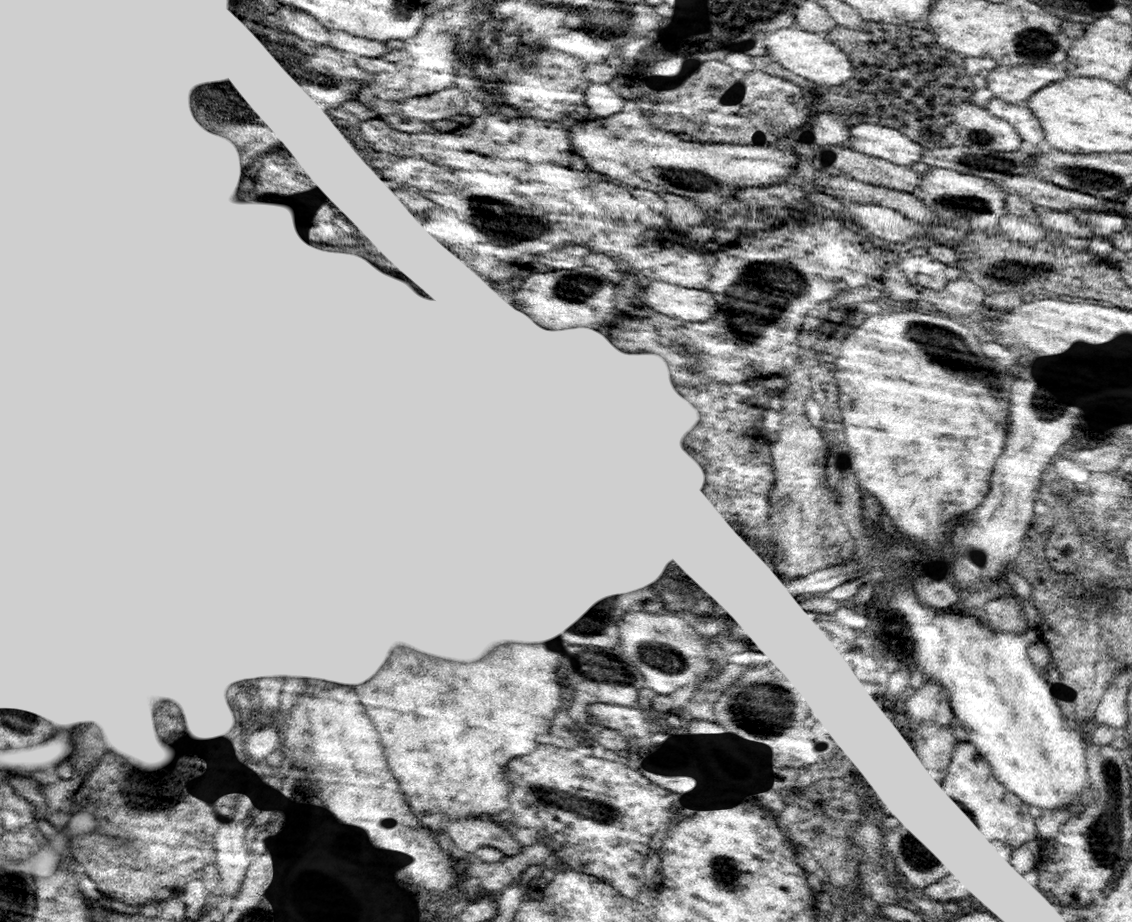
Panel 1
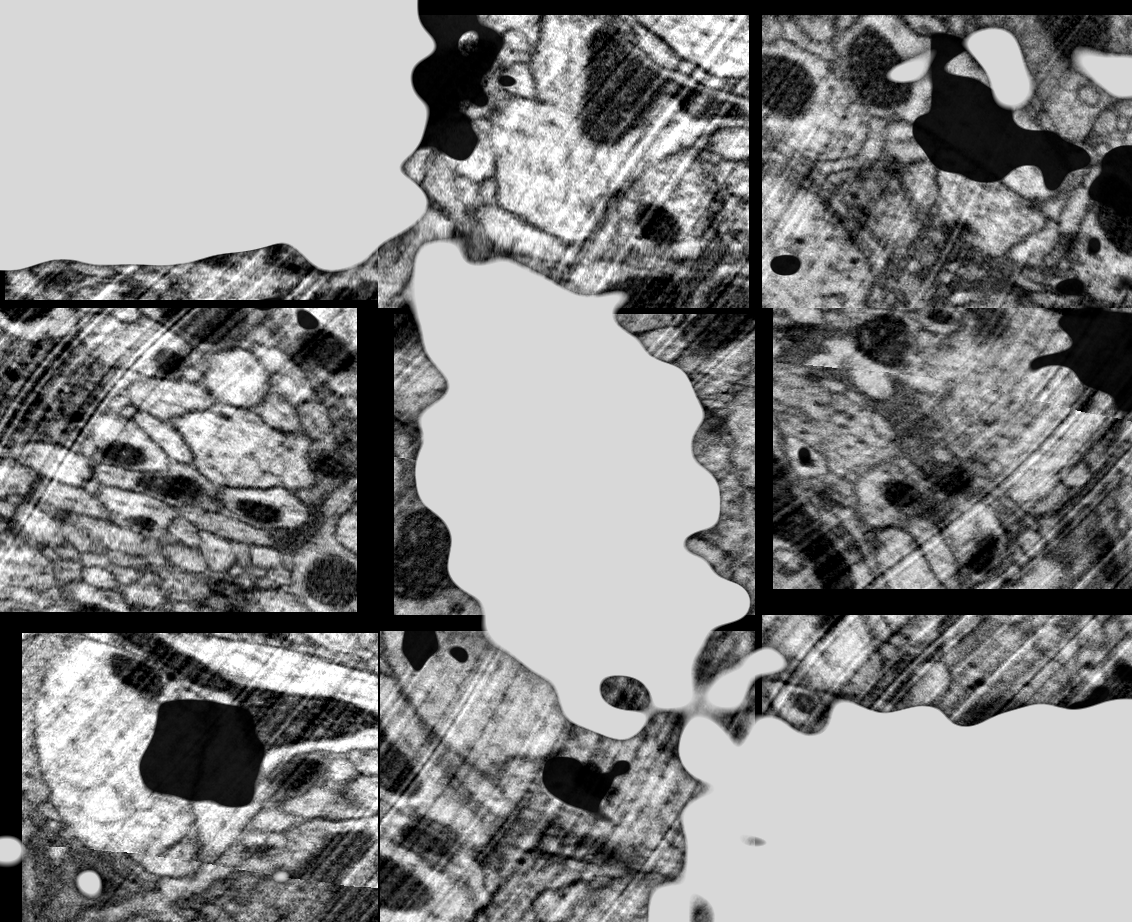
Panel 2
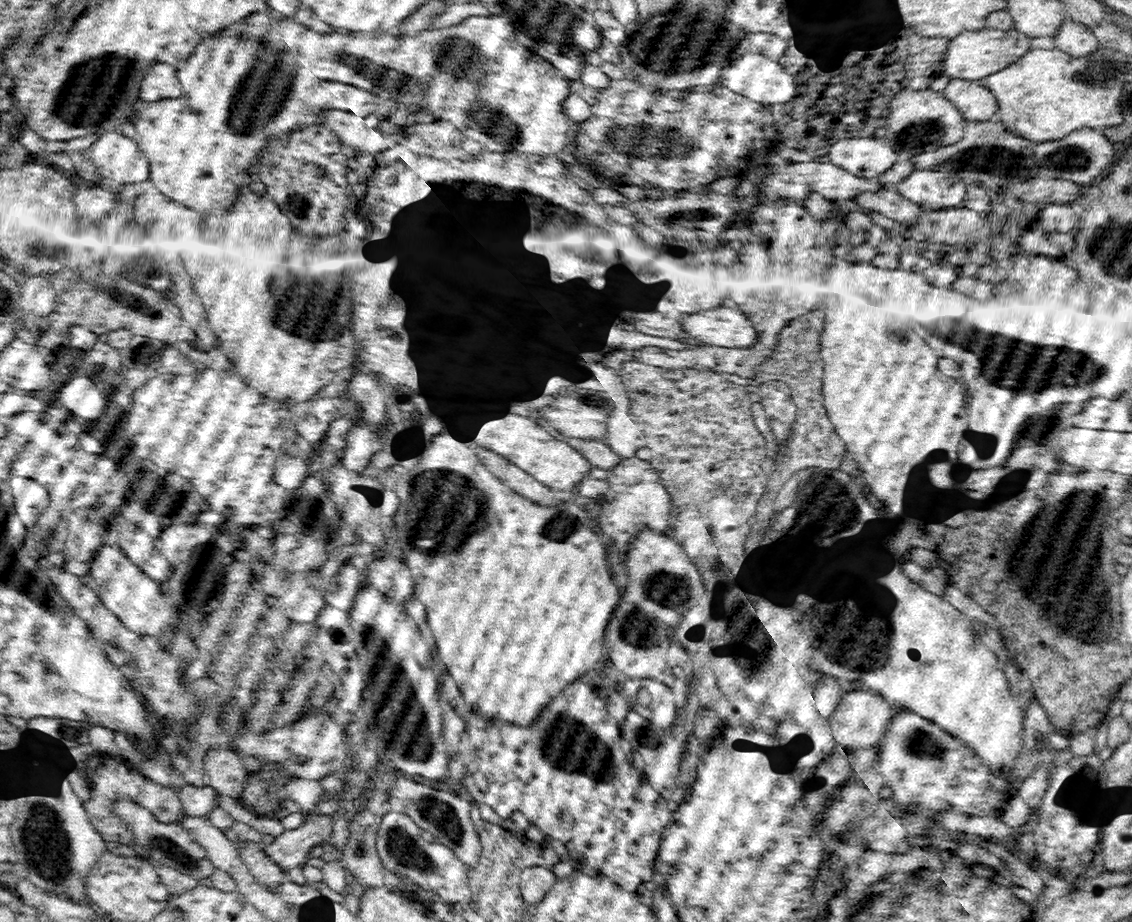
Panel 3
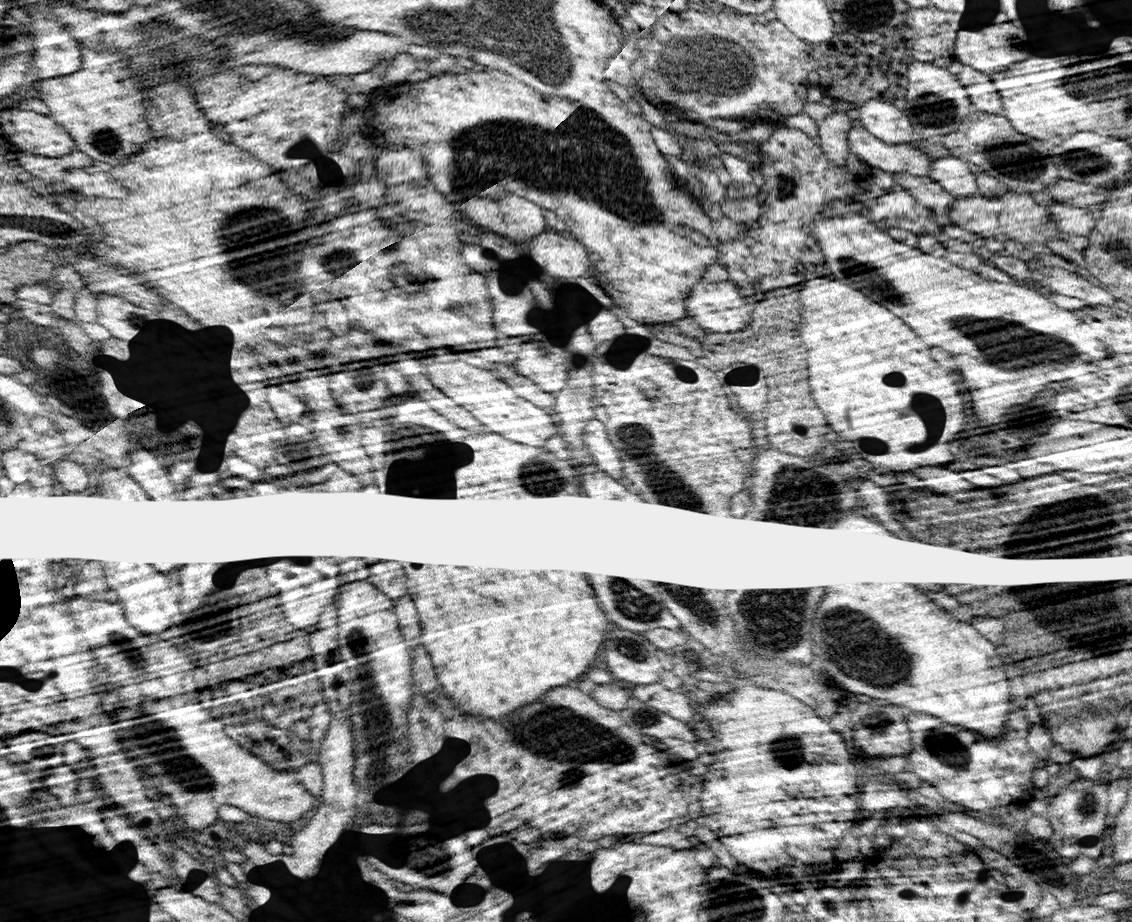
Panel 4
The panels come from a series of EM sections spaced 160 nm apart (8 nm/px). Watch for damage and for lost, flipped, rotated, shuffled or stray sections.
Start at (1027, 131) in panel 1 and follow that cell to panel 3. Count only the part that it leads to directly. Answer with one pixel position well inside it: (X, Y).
(978, 106)

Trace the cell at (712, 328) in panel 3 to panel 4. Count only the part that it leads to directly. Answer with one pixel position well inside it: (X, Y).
(718, 307)

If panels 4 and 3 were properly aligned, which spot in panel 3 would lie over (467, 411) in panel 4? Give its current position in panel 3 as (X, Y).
(499, 450)

